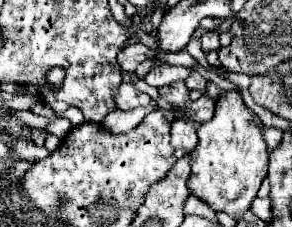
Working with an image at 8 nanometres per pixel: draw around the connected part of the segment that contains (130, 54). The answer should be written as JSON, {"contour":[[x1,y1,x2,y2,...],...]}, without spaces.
{"contour":[[128,43,126,49,122,49,122,51,118,53,118,65,122,67,122,71,134,73,136,67,138,67,142,61,152,59,152,57,156,57,156,51,154,51,154,49,142,45,142,43]]}

